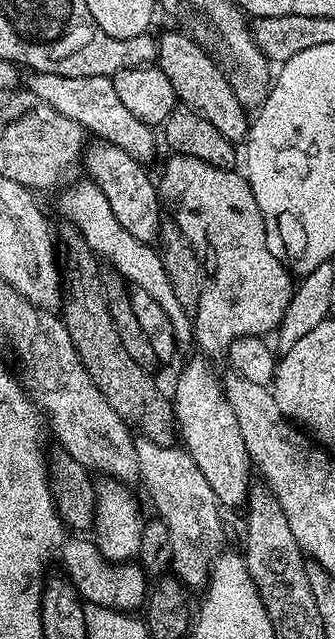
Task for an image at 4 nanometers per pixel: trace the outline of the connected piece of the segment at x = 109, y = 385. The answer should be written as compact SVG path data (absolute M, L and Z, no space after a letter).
M70 224L61 226L59 231L59 250L66 255L63 259L66 274L64 279L65 297L61 306L61 317L77 348L81 362L93 379L93 384L109 401L109 406L128 425L138 422L144 437L153 439L159 445L170 445L175 436L174 403L170 397L165 398L157 388L154 380L143 366L137 364L125 349L121 336L114 327L109 313L107 298L103 292L101 264L98 255L92 253L88 242L78 229Z

